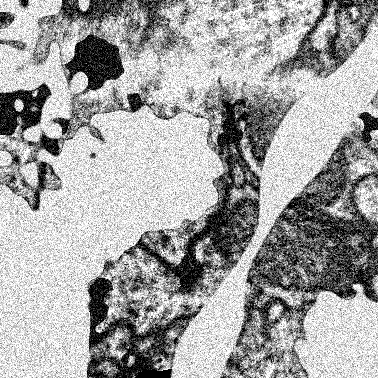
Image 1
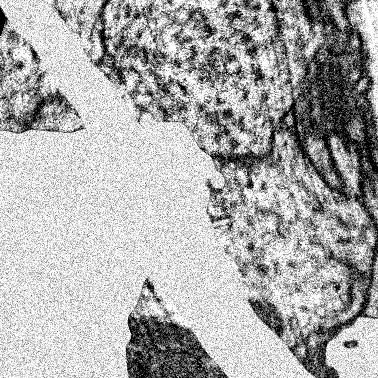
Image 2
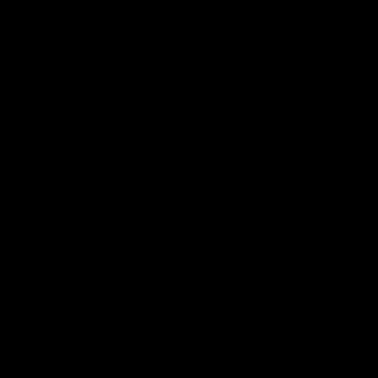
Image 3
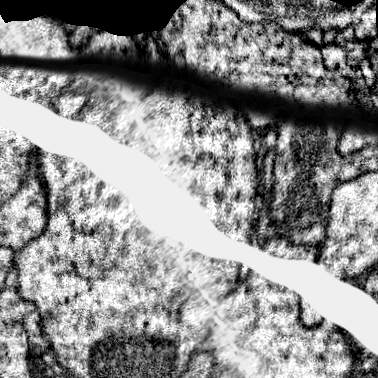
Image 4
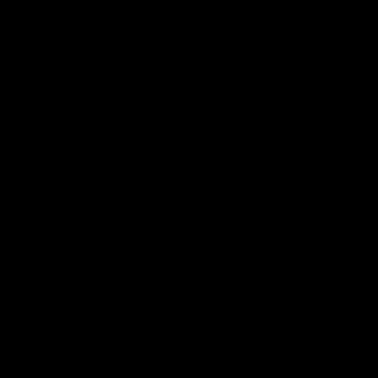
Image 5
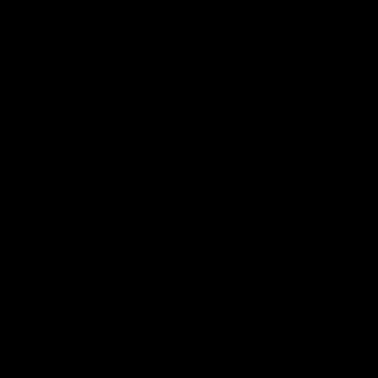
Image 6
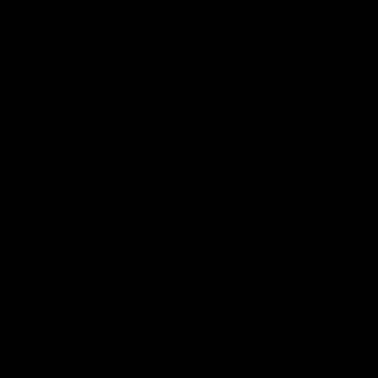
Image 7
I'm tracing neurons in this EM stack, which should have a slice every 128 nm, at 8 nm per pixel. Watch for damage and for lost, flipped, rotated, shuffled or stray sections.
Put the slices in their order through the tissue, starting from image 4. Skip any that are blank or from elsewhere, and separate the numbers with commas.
4, 1, 2

